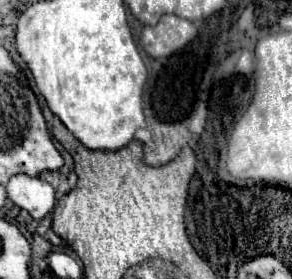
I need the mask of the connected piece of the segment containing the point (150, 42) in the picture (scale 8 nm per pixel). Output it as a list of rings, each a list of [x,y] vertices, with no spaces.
[[[165,14],[155,26],[143,28],[141,46],[149,56],[161,58],[183,50],[195,36],[197,28],[193,26],[193,22],[175,14]]]

